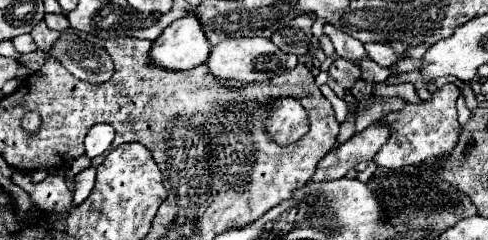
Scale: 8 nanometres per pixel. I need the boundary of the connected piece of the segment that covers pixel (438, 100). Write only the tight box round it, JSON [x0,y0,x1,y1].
[375,84,459,168]

